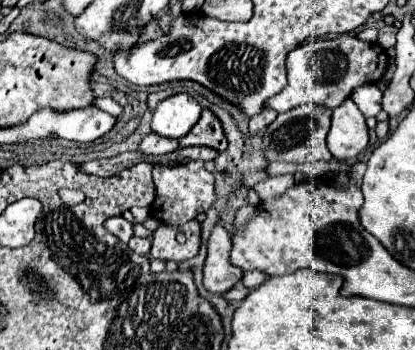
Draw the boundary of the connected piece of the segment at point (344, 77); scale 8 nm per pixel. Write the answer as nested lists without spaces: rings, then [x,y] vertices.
[[[341,34],[333,40],[315,40],[301,44],[287,56],[287,86],[267,100],[277,112],[287,112],[301,104],[319,104],[337,108],[351,92],[365,84],[377,84],[389,68],[387,52],[375,42],[363,42],[353,34]]]

